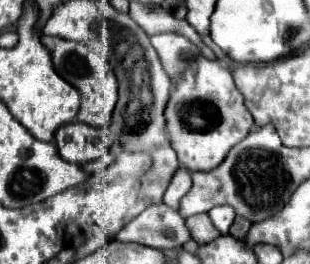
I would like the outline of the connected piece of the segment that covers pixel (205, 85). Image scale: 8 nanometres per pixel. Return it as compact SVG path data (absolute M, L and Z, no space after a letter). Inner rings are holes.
M199 57L199 61L195 61L195 65L175 83L165 117L171 147L175 149L179 163L189 171L215 169L227 157L227 151L243 141L255 125L249 109L245 107L245 97L235 87L229 69L205 57Z

